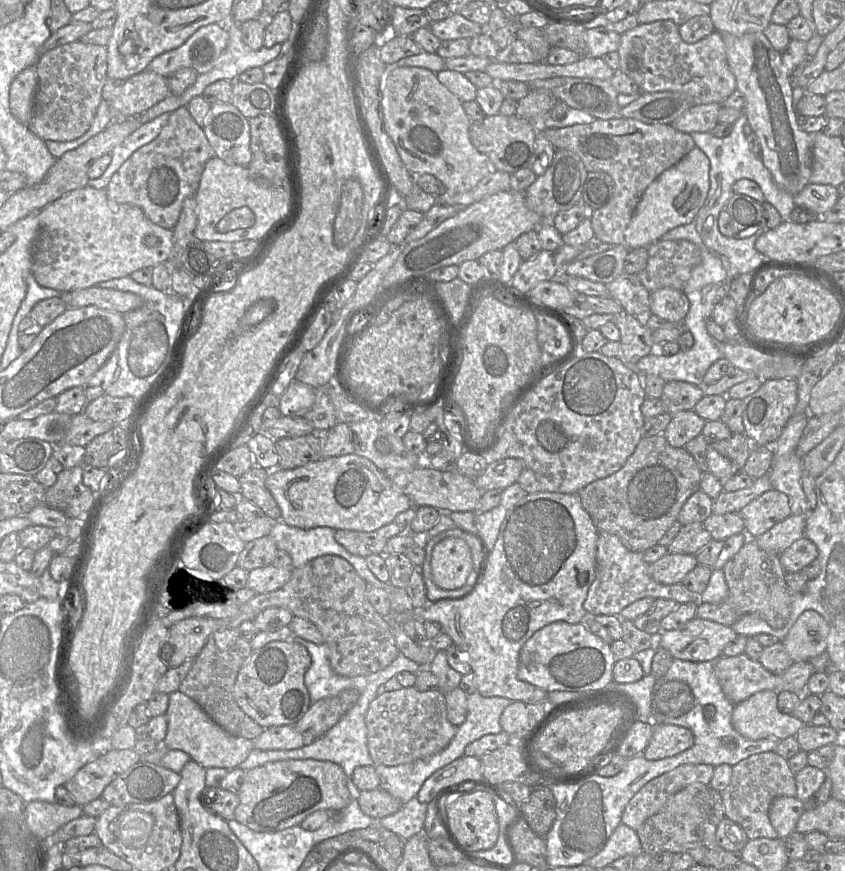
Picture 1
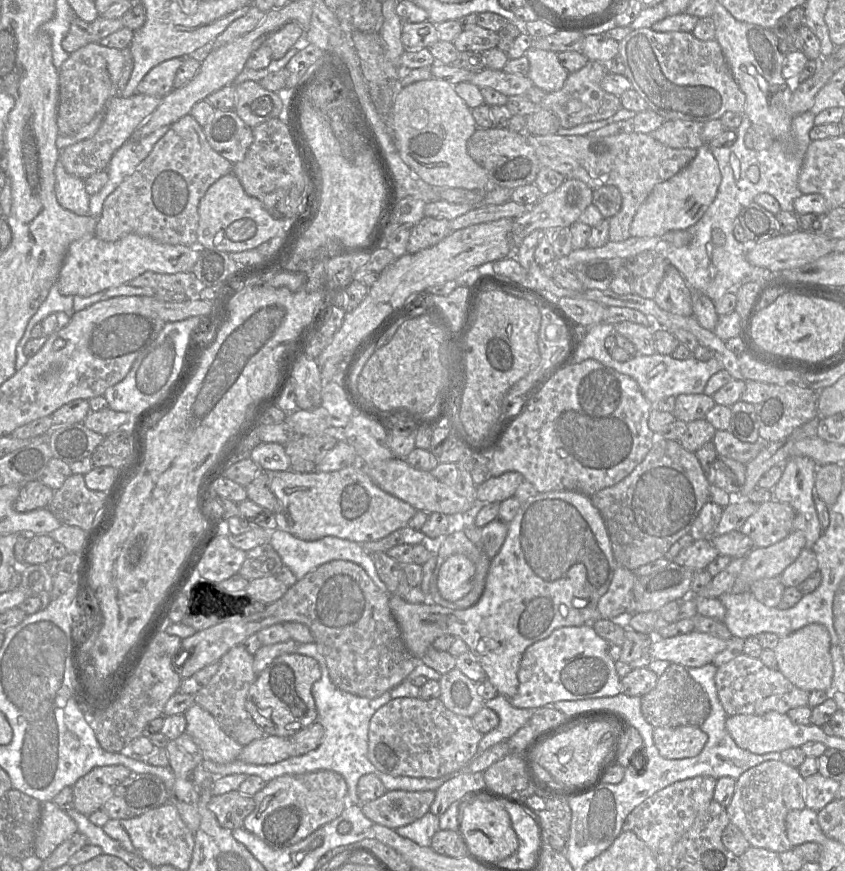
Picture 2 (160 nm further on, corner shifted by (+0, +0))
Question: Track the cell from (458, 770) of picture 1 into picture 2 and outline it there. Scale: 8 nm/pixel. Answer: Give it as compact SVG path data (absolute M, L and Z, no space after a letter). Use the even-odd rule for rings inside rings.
M455 772L455 776L444 782L436 791L429 812L439 817L454 802L463 801L464 797L486 785L482 772Z

